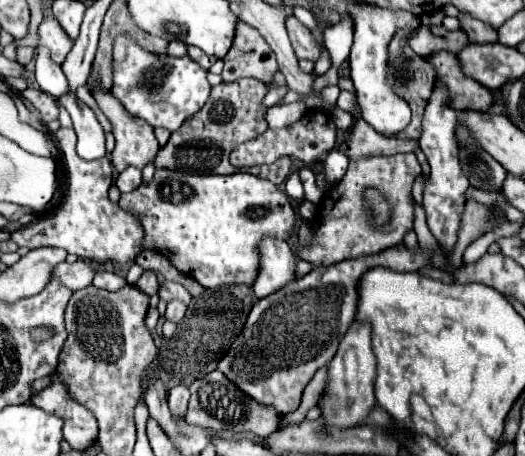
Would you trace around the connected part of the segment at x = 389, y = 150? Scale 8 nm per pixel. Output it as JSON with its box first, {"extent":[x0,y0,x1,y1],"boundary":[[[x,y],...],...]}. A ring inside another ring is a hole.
{"extent":[342,120,418,158],"boundary":[[[356,120],[354,132],[346,144],[342,144],[342,150],[348,154],[348,158],[362,158],[362,156],[392,156],[398,152],[414,152],[418,150],[418,140],[384,140],[372,126],[368,126],[364,120]]]}

